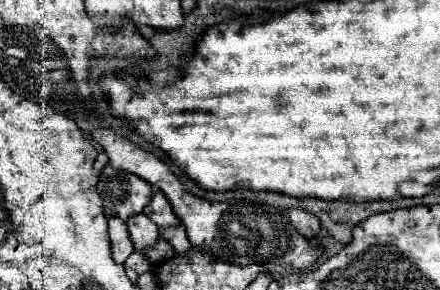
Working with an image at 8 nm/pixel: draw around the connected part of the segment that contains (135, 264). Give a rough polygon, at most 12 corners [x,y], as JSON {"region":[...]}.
{"region":[[133,252],[123,266],[137,274],[149,272],[149,260]]}

